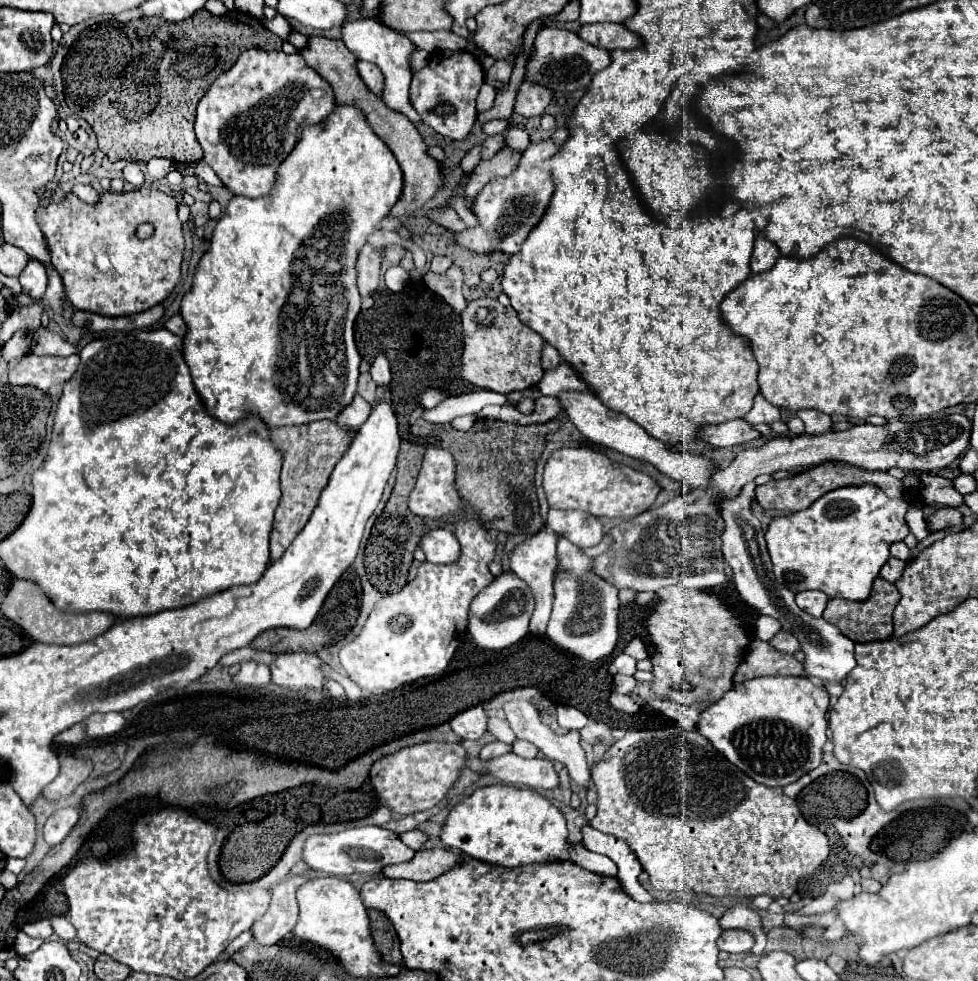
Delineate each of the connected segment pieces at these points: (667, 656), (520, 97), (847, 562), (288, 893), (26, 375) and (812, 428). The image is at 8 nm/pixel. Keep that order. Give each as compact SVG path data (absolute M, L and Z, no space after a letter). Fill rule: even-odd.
M682 585L662 587L654 593L652 603L654 603L652 613L646 619L646 631L650 637L650 645L654 649L654 653L650 655L652 675L654 675L654 679L650 683L652 693L656 693L662 699L676 701L686 707L696 705L700 709L718 701L732 687L732 677L748 653L746 647L752 641L748 627L740 621L736 611L726 601L722 601L718 595L712 595L702 589L686 589ZM682 683L692 685L692 689L682 691L680 689Z
M522 79L518 95L516 95L516 103L514 103L514 111L522 117L532 117L532 115L542 115L546 105L552 99L552 91L546 89L544 85L538 83L530 83L526 79Z
M876 485L840 487L808 509L776 517L768 525L766 543L778 583L790 591L820 589L828 597L862 601L870 595L872 581L890 557L890 545L910 535L906 513L912 499L890 499Z
M296 875L296 877L284 879L272 889L268 911L252 925L252 935L256 943L274 945L290 933L290 929L294 927L294 921L298 921L296 889L304 881L306 881L304 875Z
M24 355L8 373L10 385L20 387L36 387L48 393L54 385L62 385L68 381L78 369L80 357L56 357L56 355Z
M808 409L798 411L796 415L804 421L804 425L806 425L804 433L808 433L808 435L826 433L826 431L832 429L832 417L830 415L824 415L824 413L818 413L818 411L808 411Z

